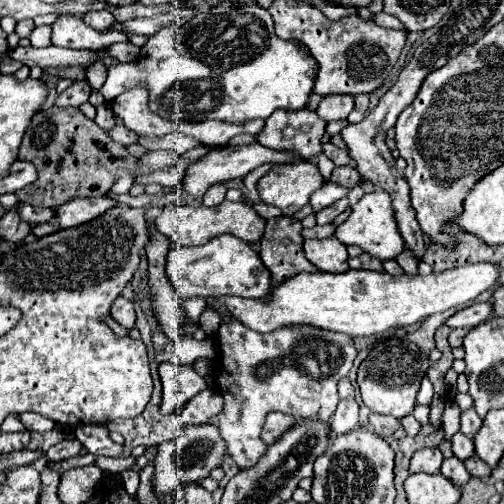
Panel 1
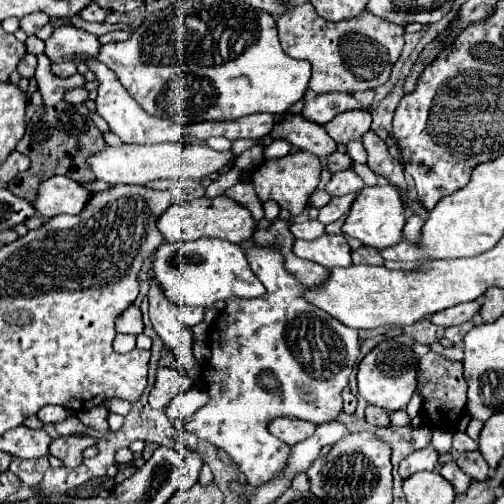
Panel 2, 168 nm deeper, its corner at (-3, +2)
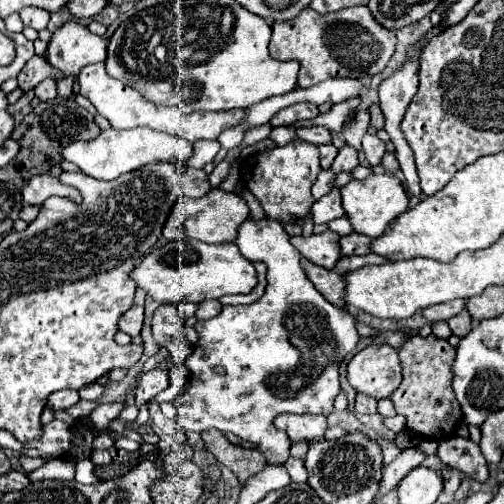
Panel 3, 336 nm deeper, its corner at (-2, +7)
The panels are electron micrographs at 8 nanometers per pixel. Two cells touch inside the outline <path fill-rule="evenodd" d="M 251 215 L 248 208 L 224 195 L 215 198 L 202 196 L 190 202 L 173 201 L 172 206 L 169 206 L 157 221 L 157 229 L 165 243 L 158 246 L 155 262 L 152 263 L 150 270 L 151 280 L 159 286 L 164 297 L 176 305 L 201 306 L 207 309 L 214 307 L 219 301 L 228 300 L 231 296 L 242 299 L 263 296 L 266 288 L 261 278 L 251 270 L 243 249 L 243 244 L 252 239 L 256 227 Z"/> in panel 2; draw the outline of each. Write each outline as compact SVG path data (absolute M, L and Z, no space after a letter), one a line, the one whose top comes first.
M202 196L193 201L174 202L161 214L157 221L157 229L161 232L165 242L180 243L197 240L199 238L217 238L237 245L243 245L252 239L256 223L248 208L235 202L227 196L215 198Z
M199 238L180 243L165 242L158 246L154 261L150 270L151 280L159 286L164 297L176 305L201 306L207 309L231 296L254 299L260 298L266 291L261 278L251 270L243 245L226 240Z

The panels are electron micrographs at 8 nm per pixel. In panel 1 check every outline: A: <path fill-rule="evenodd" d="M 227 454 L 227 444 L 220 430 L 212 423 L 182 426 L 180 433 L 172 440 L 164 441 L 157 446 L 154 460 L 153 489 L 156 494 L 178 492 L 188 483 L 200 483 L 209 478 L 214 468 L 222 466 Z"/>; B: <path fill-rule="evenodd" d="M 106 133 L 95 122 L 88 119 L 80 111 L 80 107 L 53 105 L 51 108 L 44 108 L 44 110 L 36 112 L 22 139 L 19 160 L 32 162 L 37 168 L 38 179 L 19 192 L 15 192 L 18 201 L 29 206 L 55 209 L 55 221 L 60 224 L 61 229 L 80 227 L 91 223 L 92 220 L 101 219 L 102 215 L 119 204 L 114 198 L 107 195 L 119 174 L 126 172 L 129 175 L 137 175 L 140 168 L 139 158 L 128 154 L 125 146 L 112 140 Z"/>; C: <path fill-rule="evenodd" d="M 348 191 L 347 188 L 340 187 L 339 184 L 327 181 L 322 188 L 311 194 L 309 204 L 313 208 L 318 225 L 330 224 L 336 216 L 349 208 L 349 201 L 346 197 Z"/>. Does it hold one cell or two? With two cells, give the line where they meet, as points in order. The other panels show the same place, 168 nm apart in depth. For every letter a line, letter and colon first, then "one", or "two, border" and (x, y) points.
A: one
B: two, border (106, 195), (72, 198), (54, 208)
C: two, border (345, 197), (329, 205), (314, 212)

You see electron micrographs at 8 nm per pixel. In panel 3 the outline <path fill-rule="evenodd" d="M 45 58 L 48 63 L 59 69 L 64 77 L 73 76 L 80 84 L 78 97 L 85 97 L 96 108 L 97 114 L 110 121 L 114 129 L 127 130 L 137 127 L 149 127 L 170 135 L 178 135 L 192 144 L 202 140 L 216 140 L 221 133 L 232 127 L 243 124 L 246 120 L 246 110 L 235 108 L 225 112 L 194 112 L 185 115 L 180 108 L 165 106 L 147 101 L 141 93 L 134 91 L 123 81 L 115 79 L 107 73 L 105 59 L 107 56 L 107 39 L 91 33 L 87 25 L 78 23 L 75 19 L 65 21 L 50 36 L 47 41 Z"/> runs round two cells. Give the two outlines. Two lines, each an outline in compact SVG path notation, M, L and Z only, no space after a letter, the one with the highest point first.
M75 19L65 21L60 25L60 27L52 33L50 40L47 42L48 45L45 52L45 58L50 65L59 69L59 72L67 78L68 76L77 78L81 69L85 68L85 65L105 62L107 56L106 37L91 33L87 25L82 25L82 23L78 23Z
M105 62L85 65L77 76L80 84L80 92L78 97L85 97L96 108L97 114L110 121L110 125L114 129L127 130L137 127L149 127L170 135L178 135L192 144L202 140L216 140L221 133L232 127L243 124L246 120L246 110L235 108L225 110L225 112L194 112L185 115L180 112L180 108L175 106L165 106L151 103L147 101L141 93L134 91L131 87L124 84L123 81L115 79L107 73Z

